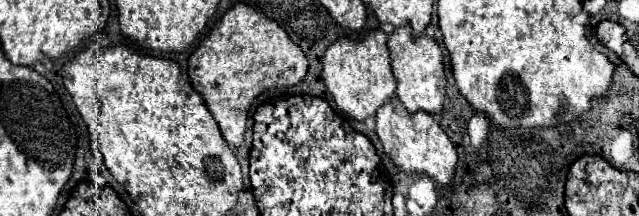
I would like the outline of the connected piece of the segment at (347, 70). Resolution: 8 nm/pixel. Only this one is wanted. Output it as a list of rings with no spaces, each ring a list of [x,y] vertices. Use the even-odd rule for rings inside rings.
[[[378,28],[364,40],[340,38],[322,56],[322,80],[332,94],[336,108],[352,120],[364,122],[368,116],[376,116],[378,108],[396,94],[396,78],[392,74],[392,58],[386,40],[386,34]]]

